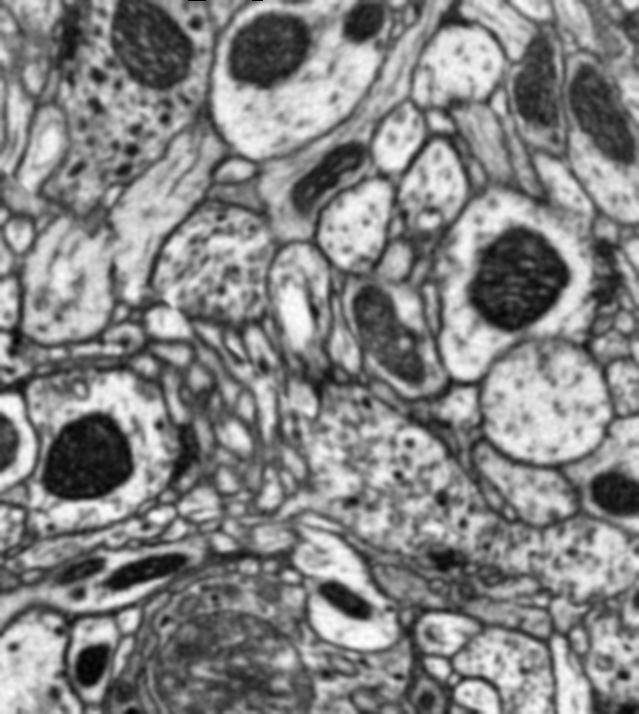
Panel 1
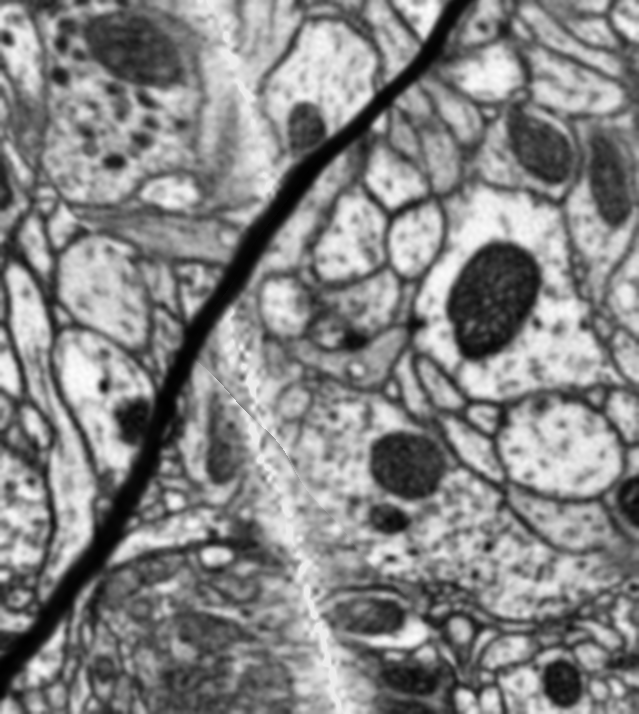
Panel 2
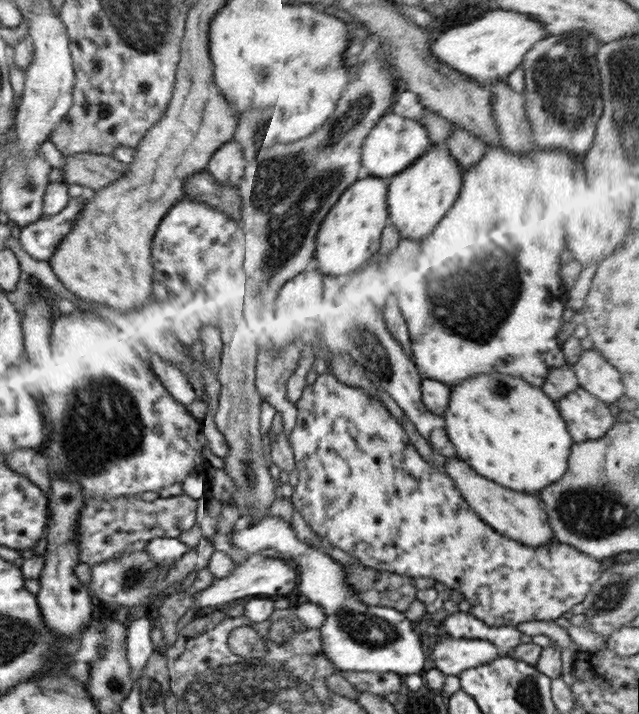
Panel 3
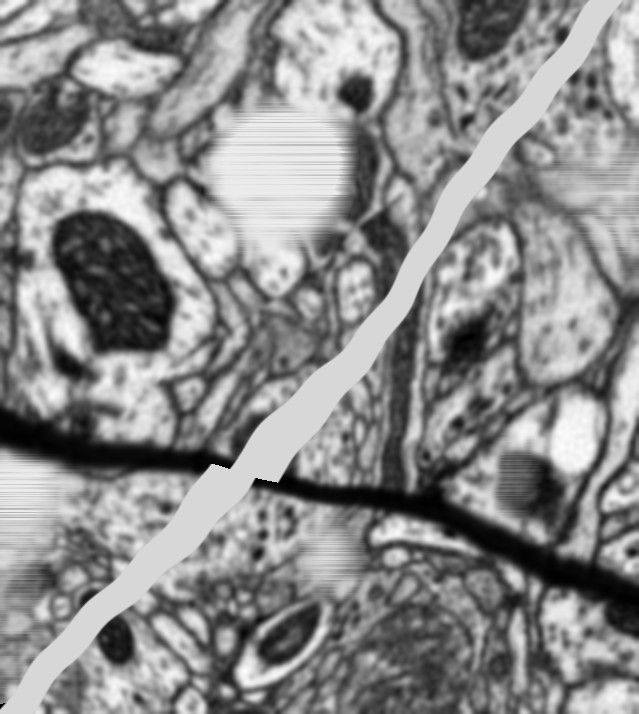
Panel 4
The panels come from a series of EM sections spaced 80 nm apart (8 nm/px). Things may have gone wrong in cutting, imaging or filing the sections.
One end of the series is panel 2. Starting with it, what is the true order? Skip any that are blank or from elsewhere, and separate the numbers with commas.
2, 4, 3, 1

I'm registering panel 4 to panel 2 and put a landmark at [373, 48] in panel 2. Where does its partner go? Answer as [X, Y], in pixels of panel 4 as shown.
[271, 18]

